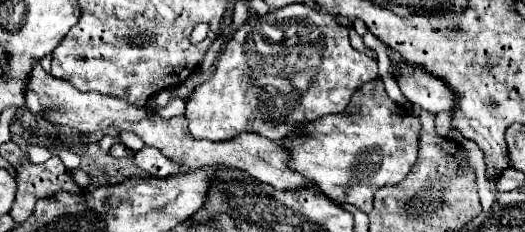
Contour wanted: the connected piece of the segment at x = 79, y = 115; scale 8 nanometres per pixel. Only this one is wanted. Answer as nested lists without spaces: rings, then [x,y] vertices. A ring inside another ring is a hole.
[[[39,61],[33,65],[33,73],[31,73],[31,81],[29,81],[25,97],[27,97],[27,109],[35,115],[41,115],[41,109],[49,111],[49,113],[45,113],[45,117],[51,123],[67,125],[77,131],[105,131],[109,127],[115,127],[119,133],[133,131],[135,135],[139,135],[145,141],[145,145],[159,149],[167,159],[179,161],[191,169],[209,167],[209,165],[225,165],[225,167],[243,169],[251,177],[255,177],[261,183],[267,183],[275,189],[311,187],[311,183],[303,175],[299,175],[287,167],[287,151],[279,143],[271,143],[271,139],[267,141],[261,135],[251,135],[251,133],[239,135],[239,139],[229,139],[227,143],[211,143],[207,139],[191,139],[191,133],[187,131],[185,117],[163,119],[159,115],[151,115],[151,111],[147,111],[145,107],[135,107],[135,105],[131,105],[123,99],[111,97],[111,95],[103,95],[103,93],[95,93],[95,91],[83,93],[83,91],[75,89],[71,83],[49,75],[39,65]]]

